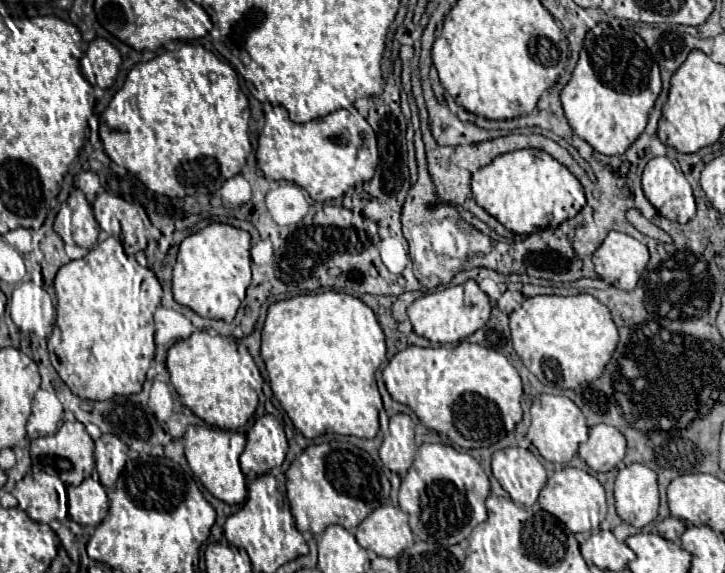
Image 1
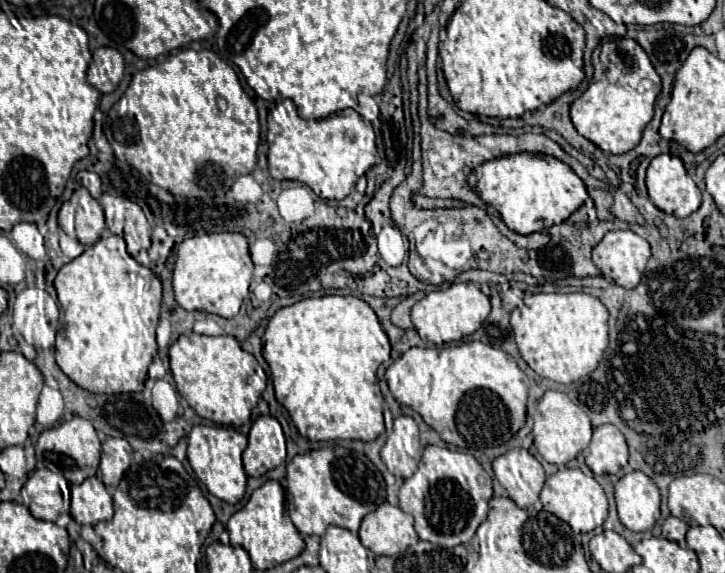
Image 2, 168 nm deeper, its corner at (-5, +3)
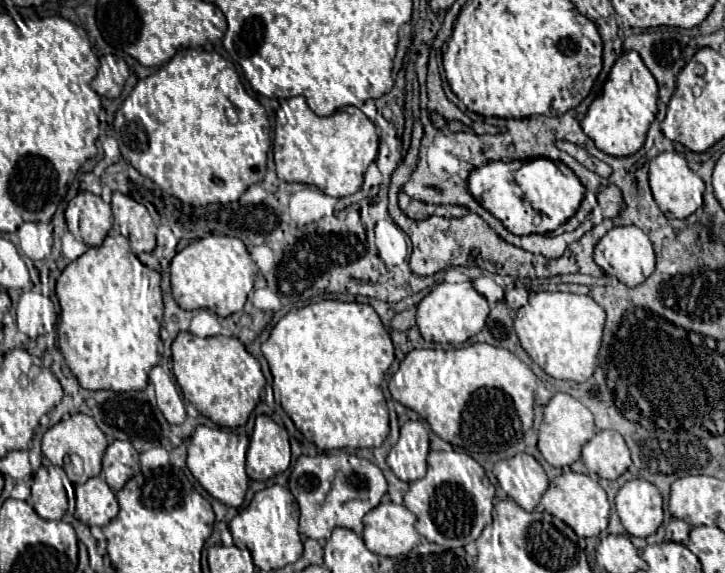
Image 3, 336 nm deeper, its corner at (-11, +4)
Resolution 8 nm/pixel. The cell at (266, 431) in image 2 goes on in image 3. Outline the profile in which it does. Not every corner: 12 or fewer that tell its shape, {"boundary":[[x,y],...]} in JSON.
{"boundary":[[257,416],[247,450],[247,476],[269,480],[289,468],[289,436]]}

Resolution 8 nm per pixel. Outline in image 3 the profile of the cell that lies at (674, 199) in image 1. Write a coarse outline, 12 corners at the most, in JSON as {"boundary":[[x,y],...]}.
{"boundary":[[685,154],[651,160],[649,184],[667,218],[703,204],[703,180]]}

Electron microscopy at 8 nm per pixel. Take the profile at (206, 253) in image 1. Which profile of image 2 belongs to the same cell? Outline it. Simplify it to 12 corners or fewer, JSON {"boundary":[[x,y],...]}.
{"boundary":[[241,233],[185,239],[173,269],[187,311],[235,317],[253,261]]}

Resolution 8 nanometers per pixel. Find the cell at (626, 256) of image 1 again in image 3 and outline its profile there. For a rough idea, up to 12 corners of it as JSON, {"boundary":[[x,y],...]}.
{"boundary":[[615,226],[595,244],[595,264],[625,286],[655,270],[649,236]]}

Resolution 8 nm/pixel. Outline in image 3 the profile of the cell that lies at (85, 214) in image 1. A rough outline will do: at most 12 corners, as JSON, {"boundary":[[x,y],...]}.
{"boundary":[[91,192],[69,204],[79,208],[79,238],[99,246],[113,226],[110,204]]}

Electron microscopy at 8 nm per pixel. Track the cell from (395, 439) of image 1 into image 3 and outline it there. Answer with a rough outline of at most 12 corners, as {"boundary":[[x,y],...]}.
{"boundary":[[405,422],[387,464],[403,482],[425,476],[429,430]]}

